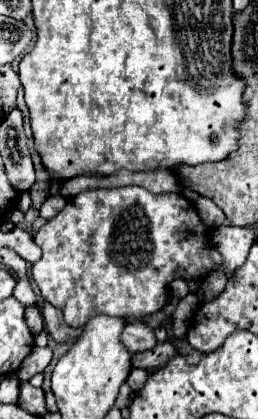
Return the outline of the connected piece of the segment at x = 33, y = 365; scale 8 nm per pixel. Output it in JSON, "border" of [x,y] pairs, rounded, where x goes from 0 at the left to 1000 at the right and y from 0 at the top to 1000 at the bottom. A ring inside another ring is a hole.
{"border":[[[132,831],[116,840],[116,850],[93,859],[93,869],[70,883],[70,902],[78,907],[116,907],[132,893],[171,888],[171,878],[194,869],[202,859],[202,835],[194,831]]]}

